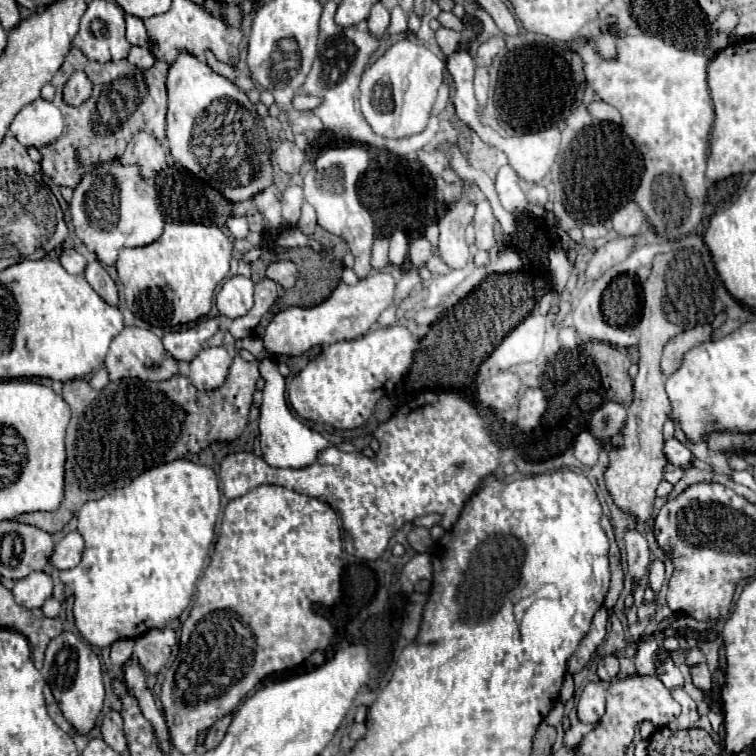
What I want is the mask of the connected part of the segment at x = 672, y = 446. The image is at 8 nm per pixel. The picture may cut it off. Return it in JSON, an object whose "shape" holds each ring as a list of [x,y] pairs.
{"shape":[[[672,437],[670,441],[666,441],[664,451],[666,451],[668,461],[670,461],[672,465],[678,465],[678,467],[690,463],[692,457],[694,457],[692,451],[690,451],[690,447],[688,447],[688,443],[686,443],[686,441],[678,441],[676,437]]]}

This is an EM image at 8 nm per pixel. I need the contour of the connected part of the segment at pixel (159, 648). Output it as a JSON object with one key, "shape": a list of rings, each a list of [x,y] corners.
{"shape":[[[170,627],[150,629],[148,633],[144,633],[136,639],[132,655],[142,663],[146,673],[158,673],[164,667],[164,663],[168,661],[176,643],[178,643],[178,637],[176,637],[174,629],[170,629]]]}

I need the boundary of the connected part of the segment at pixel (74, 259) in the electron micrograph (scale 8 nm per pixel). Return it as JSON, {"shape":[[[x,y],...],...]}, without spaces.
{"shape":[[[64,249],[60,253],[60,263],[68,273],[84,273],[86,259],[76,249]]]}

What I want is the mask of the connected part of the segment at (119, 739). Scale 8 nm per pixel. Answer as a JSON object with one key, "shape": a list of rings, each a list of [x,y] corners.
{"shape":[[[108,711],[102,719],[102,725],[100,725],[100,731],[102,731],[102,739],[116,751],[116,753],[122,753],[126,751],[126,737],[124,737],[124,731],[122,731],[122,717],[118,711]]]}

